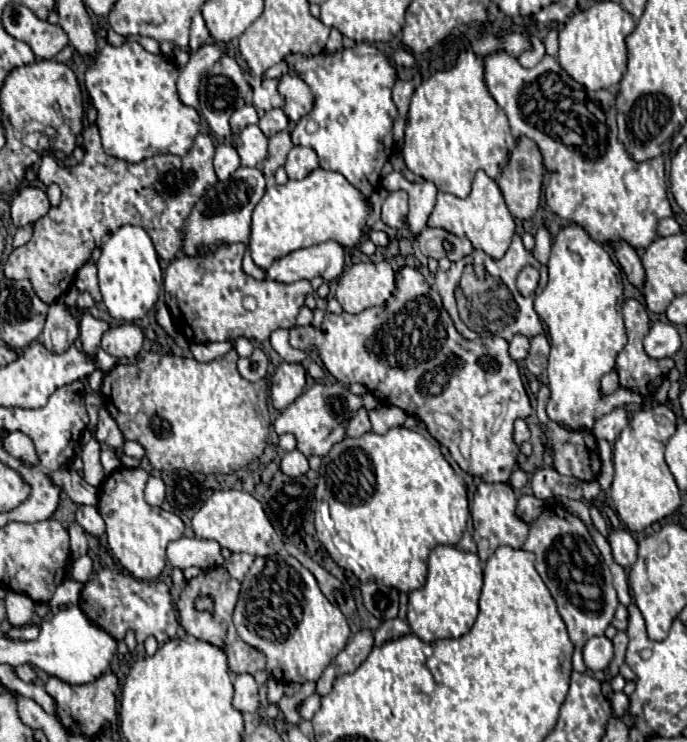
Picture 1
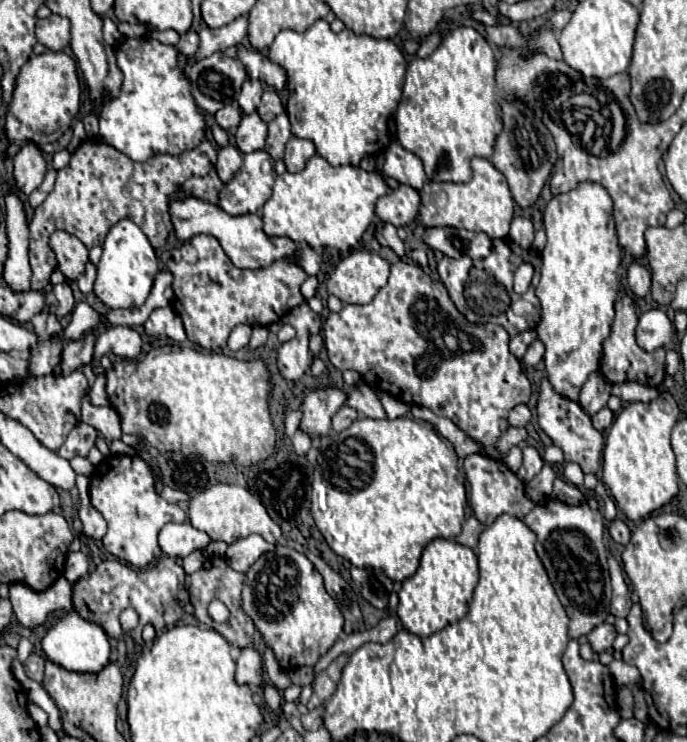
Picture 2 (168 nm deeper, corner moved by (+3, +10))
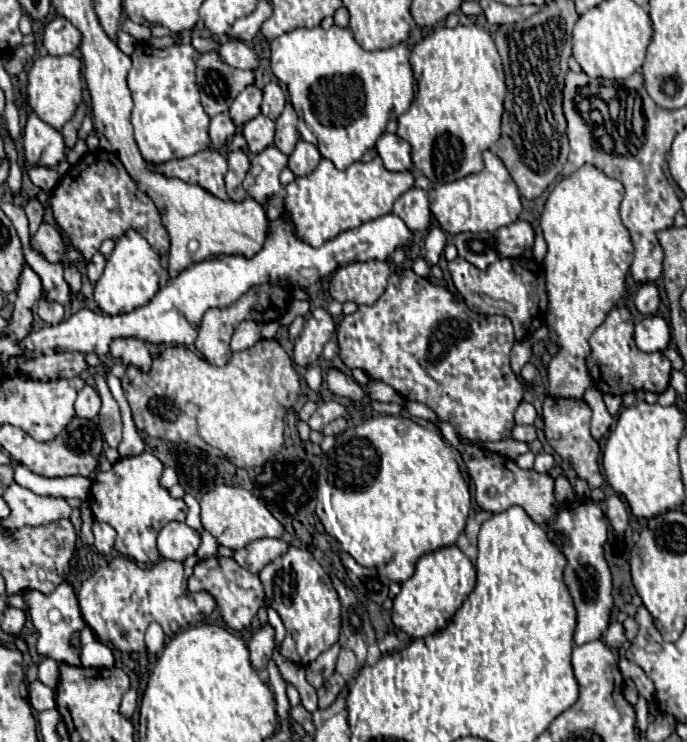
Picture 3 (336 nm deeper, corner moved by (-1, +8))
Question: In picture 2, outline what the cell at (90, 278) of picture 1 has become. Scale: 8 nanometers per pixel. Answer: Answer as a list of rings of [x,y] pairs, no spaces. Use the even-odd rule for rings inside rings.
[[[57,230],[51,236],[51,248],[55,250],[59,270],[65,274],[67,280],[75,280],[79,278],[79,274],[83,274],[85,264],[89,260],[89,252],[81,240],[67,232]]]

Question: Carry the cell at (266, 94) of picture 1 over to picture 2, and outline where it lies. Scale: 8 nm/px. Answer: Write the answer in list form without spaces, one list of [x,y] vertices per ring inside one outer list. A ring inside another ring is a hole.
[[[247,78],[247,82],[243,84],[243,90],[241,90],[241,96],[237,100],[243,114],[251,114],[257,110],[259,102],[261,102],[261,94],[263,94],[261,82],[255,78]]]

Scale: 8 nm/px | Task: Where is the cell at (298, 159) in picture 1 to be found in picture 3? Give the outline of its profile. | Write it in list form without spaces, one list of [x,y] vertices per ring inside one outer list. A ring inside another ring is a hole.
[[[299,140],[295,152],[289,156],[289,168],[295,176],[307,176],[317,168],[319,160],[321,160],[319,150],[313,144]]]

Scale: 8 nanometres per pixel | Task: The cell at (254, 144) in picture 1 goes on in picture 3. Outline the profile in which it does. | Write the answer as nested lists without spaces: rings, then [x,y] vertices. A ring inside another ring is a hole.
[[[263,114],[255,116],[243,126],[243,136],[247,140],[247,146],[253,154],[261,152],[263,148],[273,144],[273,134],[275,134],[275,122]]]

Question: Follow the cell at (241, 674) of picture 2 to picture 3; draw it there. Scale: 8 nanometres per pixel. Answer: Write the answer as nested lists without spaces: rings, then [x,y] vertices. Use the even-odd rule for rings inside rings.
[[[265,624],[249,640],[251,662],[255,664],[257,670],[263,670],[267,666],[267,662],[273,656],[273,648],[275,648],[275,630],[271,624]]]

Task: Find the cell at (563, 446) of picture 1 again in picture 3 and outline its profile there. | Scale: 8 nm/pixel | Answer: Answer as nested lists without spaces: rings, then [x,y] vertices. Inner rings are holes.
[[[547,396],[543,404],[545,414],[545,438],[551,444],[551,448],[569,464],[575,468],[577,476],[589,484],[589,488],[599,488],[603,484],[603,476],[599,472],[599,444],[589,434],[589,422],[591,422],[591,408],[585,404],[585,400],[573,400],[573,398],[553,398]]]

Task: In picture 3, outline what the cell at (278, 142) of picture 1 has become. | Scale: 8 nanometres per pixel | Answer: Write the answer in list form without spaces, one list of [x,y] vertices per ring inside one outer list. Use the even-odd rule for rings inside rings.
[[[291,104],[285,106],[283,114],[275,120],[277,122],[277,130],[275,130],[275,146],[283,152],[283,154],[291,154],[297,140],[299,140],[299,132],[297,132],[297,116]]]

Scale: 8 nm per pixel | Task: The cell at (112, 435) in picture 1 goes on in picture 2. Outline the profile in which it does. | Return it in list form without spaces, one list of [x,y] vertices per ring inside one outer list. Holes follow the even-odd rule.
[[[79,422],[67,436],[65,444],[57,450],[57,454],[65,460],[71,460],[73,456],[87,456],[87,452],[95,444],[95,438],[97,438],[97,430],[85,422]]]

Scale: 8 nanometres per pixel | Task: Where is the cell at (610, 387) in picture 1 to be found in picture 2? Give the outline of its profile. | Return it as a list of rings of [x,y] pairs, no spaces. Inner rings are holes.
[[[593,372],[581,388],[579,404],[583,406],[583,410],[587,410],[589,416],[595,416],[601,408],[607,406],[609,396],[611,396],[611,384],[599,372]]]

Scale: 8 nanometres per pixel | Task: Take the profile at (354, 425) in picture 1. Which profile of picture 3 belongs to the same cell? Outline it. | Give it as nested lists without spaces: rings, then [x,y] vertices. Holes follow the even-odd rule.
[[[337,418],[337,420],[333,420],[331,424],[323,426],[323,428],[321,428],[321,434],[323,434],[323,436],[337,436],[337,434],[343,432],[345,428],[347,428],[347,420],[345,420],[345,418]]]

